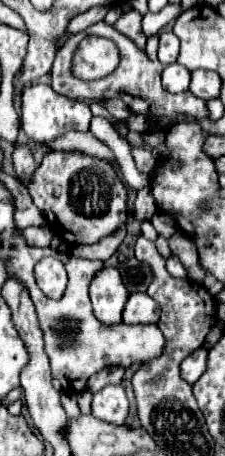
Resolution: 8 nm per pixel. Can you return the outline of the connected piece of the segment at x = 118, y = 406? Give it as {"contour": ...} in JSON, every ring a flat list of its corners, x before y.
{"contour":[[106,385,92,399,92,415,112,425,124,425,128,415,128,397,122,385]]}

